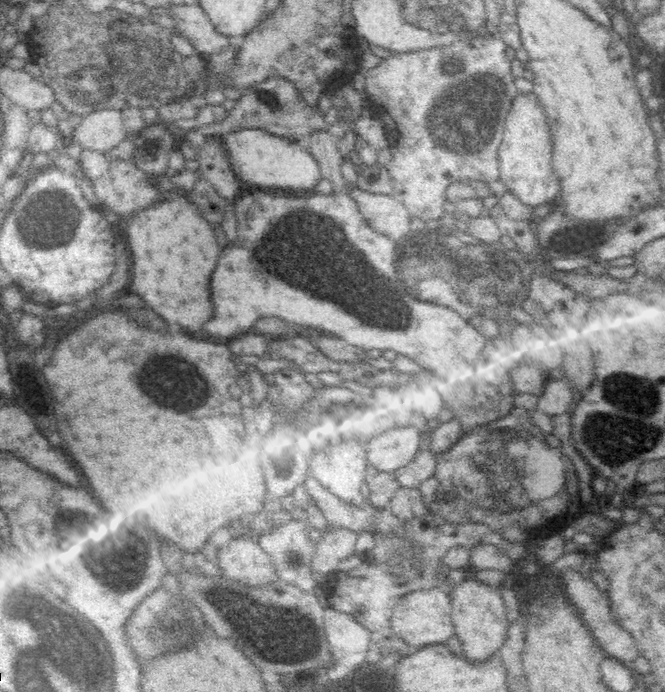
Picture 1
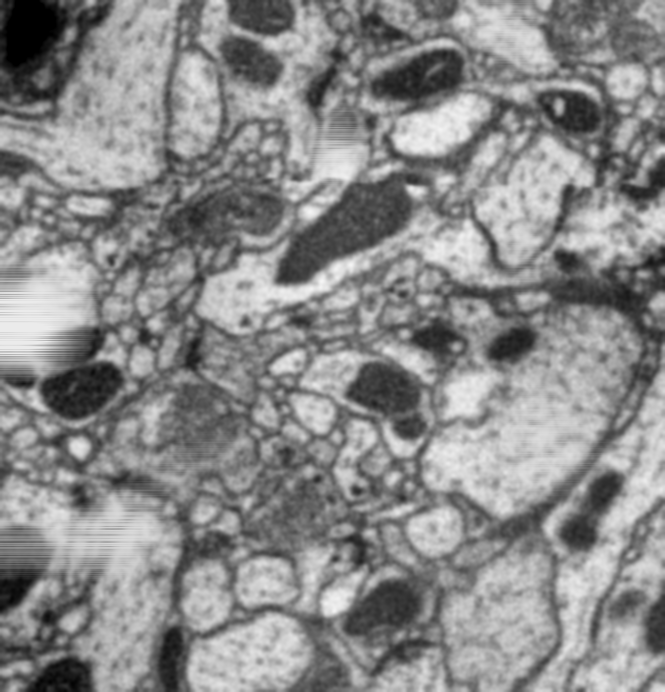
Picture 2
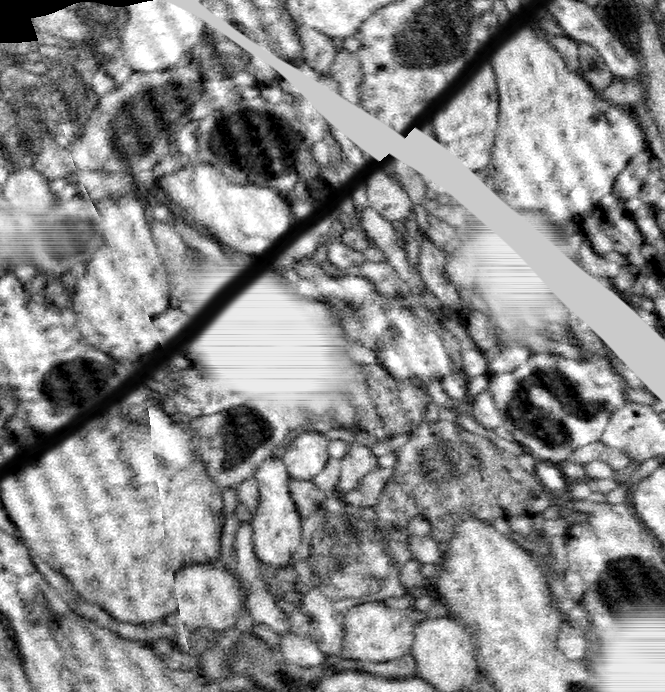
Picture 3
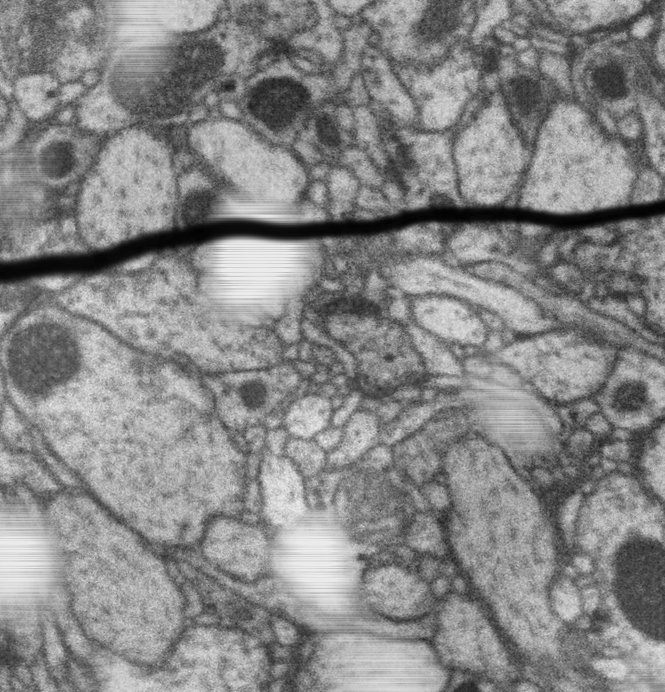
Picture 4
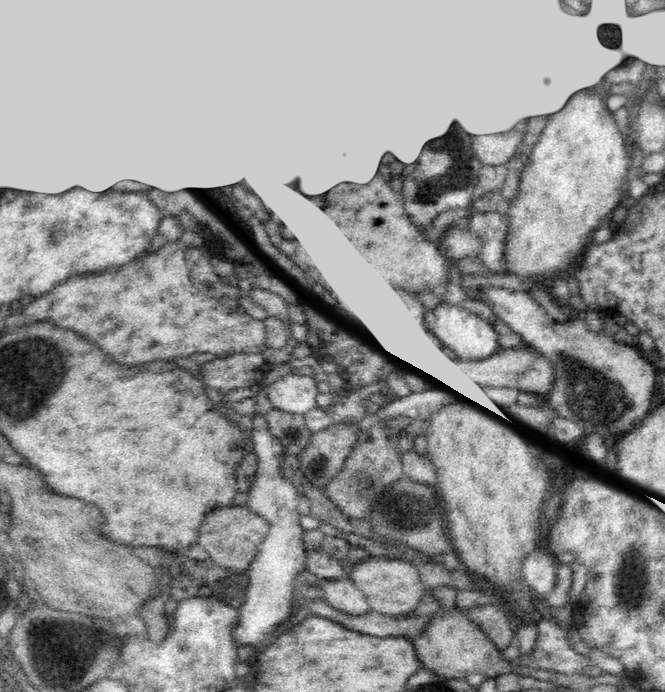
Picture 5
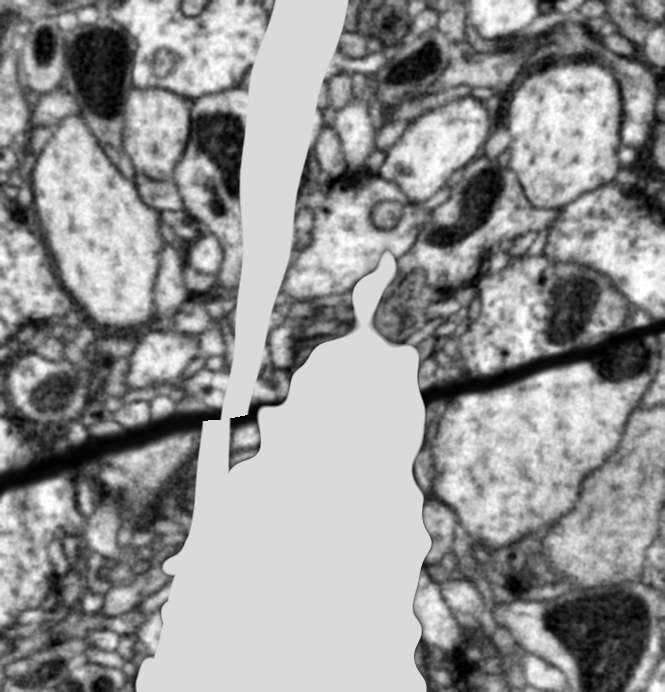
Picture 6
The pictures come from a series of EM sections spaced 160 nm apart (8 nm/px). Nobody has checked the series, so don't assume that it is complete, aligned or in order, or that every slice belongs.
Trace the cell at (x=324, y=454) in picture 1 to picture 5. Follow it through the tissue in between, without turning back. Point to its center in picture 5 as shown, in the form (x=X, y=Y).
(x=269, y=599)

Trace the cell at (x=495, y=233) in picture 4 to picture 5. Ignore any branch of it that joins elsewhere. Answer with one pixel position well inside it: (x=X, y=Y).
(x=457, y=244)

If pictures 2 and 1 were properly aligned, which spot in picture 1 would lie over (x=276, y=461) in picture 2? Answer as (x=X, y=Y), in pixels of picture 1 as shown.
(x=419, y=506)

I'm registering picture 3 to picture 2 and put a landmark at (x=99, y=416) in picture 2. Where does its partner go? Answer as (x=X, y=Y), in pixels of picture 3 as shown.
(x=530, y=451)

